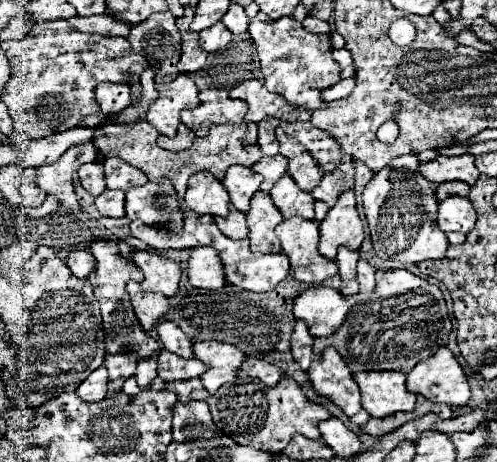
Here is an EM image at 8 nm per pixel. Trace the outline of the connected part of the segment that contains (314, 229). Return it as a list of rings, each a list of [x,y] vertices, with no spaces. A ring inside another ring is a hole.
[[[291,217],[277,225],[275,229],[283,253],[291,261],[291,275],[295,281],[305,281],[317,285],[327,277],[337,273],[337,265],[333,261],[325,261],[319,255],[319,223],[305,221],[303,217]]]

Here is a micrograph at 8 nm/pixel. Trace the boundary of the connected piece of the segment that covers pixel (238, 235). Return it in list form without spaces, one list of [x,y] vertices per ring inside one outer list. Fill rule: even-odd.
[[[233,205],[229,207],[229,215],[227,217],[215,217],[215,223],[221,229],[221,233],[227,235],[229,239],[245,239],[249,233],[245,215],[241,211],[237,211]]]

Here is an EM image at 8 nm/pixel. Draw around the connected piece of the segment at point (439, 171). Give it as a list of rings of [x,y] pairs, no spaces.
[[[437,155],[433,161],[421,163],[419,173],[431,183],[445,183],[445,181],[463,181],[473,185],[479,179],[479,171],[475,167],[473,155],[459,155],[459,157],[443,157]]]

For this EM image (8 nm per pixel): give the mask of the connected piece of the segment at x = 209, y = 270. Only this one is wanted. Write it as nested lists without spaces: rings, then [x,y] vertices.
[[[211,247],[193,249],[187,265],[187,277],[189,285],[195,289],[221,289],[225,285],[225,275],[221,273],[221,261],[217,257],[217,251]]]

